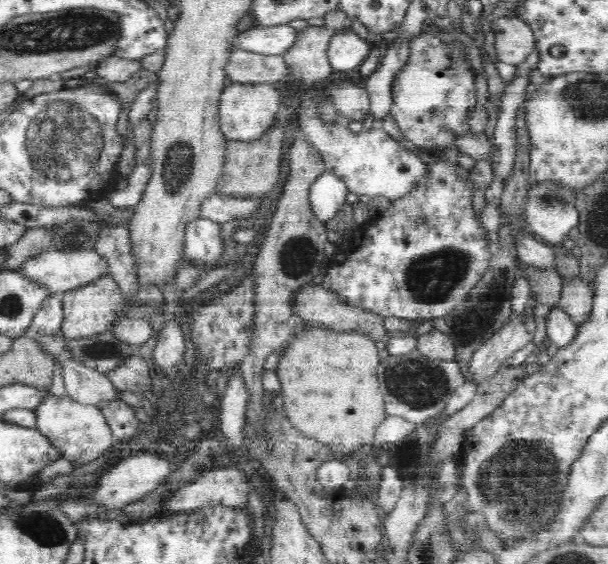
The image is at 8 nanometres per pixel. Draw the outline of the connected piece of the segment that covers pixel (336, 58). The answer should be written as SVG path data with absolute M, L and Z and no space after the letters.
M351 28L335 32L330 38L327 57L335 72L358 70L369 54L366 40L360 38Z

